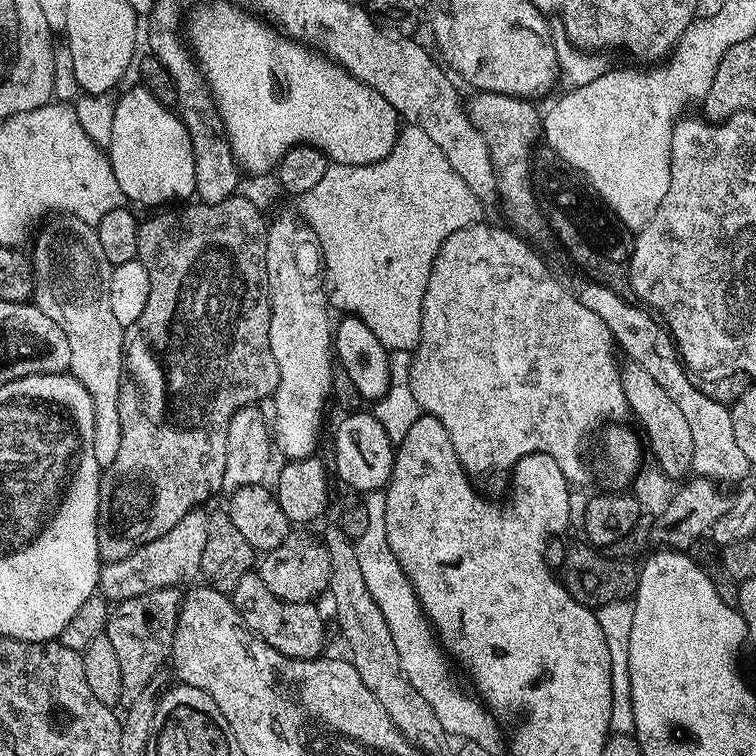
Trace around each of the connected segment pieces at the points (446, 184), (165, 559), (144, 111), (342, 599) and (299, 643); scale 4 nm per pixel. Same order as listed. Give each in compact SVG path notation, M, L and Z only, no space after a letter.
M413 124L401 127L394 150L390 150L390 154L384 160L379 160L376 164L329 163L328 167L332 172L326 170L326 175L315 184L314 190L310 190L302 198L303 219L308 221L315 243L320 243L320 252L324 255L324 268L328 271L328 288L334 295L344 296L344 304L348 310L358 314L360 320L366 322L370 330L374 330L374 338L378 338L378 342L382 342L384 348L395 352L413 353L420 345L422 302L426 298L426 286L430 282L430 270L434 266L436 256L443 250L444 243L452 234L472 224L481 223L483 216L480 215L483 214L485 205L474 194L474 190L470 190L470 186L466 186L462 178L458 178L454 166L446 162L446 154L442 154L442 149L427 136L426 130L418 130L418 126Z
M200 506L191 508L185 516L178 518L174 526L170 526L170 530L166 530L158 538L138 545L122 558L107 561L100 570L99 595L105 601L119 602L138 598L138 594L150 594L150 590L184 586L192 582L187 580L199 577L209 517L209 513L203 512L204 510Z
M137 86L137 88L130 89L129 92L122 93L120 100L118 96L115 101L112 133L106 145L106 155L108 161L112 163L116 186L122 190L125 201L131 202L133 205L168 206L171 205L168 204L171 200L187 201L196 191L194 150L183 120L169 105L158 102L158 98L154 98L154 94L150 94L148 89L143 86Z
M336 522L327 526L324 536L322 535L322 543L331 560L331 574L326 592L327 595L332 595L332 604L336 607L336 624L340 627L341 634L348 639L348 648L352 651L350 653L352 665L358 670L362 682L366 682L370 694L374 694L374 698L382 702L386 714L390 714L390 718L400 732L413 741L423 753L438 751L439 737L443 737L445 732L430 704L411 685L402 670L398 648L394 646L386 618L383 617L378 603L375 602L365 579L362 578L355 543Z
M252 572L243 576L230 599L252 634L283 656L295 660L315 660L323 653L320 651L324 648L324 620L315 603L291 604L289 600L280 600L270 594L259 575Z

